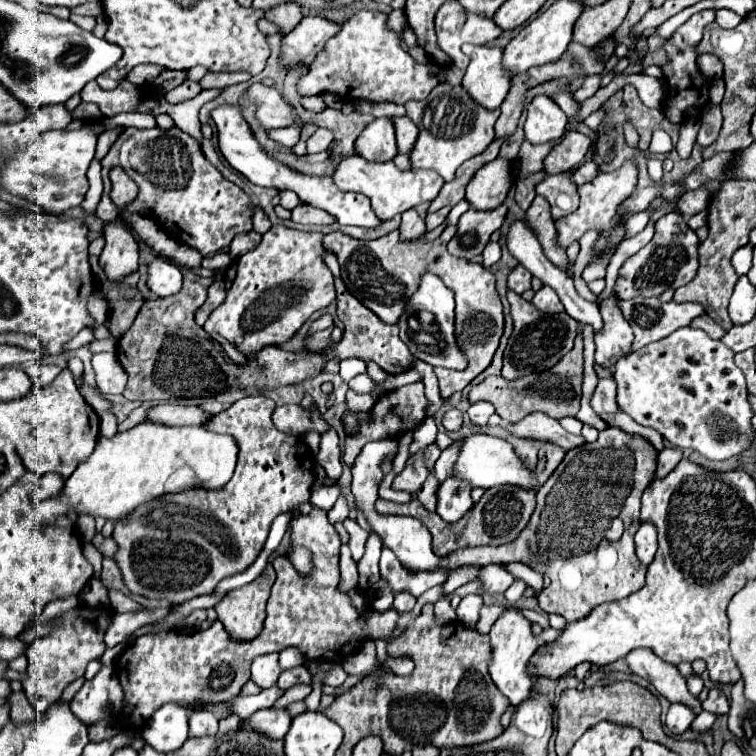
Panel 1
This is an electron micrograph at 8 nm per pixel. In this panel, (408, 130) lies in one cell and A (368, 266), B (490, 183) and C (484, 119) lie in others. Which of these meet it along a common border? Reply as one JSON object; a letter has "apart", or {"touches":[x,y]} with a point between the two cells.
{"A":"apart","B":"apart","C":{"touches":[418,132]}}

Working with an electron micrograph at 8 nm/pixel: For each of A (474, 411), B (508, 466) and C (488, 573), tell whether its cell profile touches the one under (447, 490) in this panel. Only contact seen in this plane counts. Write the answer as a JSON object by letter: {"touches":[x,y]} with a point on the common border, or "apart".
{"A":"apart","B":{"touches":[461,481]},"C":"apart"}

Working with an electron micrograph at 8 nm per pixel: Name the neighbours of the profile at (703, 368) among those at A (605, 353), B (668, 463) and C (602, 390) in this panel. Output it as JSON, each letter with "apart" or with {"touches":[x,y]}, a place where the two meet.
{"A":{"touches":[619,358]},"B":{"touches":[678,448]},"C":{"touches":[615,394]}}

